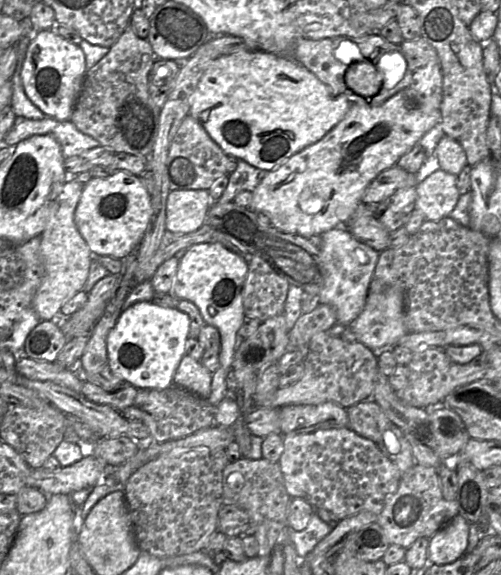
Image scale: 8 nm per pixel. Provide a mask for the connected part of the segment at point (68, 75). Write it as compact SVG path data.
M42 30L34 33L22 65L21 81L29 100L46 117L58 121L70 120L86 73L85 55L79 45L64 39L56 33L56 30Z

